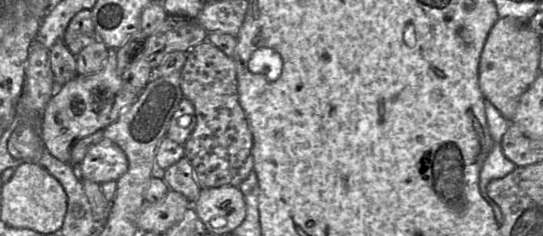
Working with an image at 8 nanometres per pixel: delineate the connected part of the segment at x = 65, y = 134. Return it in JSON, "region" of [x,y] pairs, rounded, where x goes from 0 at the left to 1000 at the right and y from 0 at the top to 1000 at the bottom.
{"region":[[[201,203],[192,284],[169,318],[142,318],[103,386],[90,424],[77,513],[77,585],[83,631],[103,674],[127,691],[133,619],[149,585],[192,547],[223,487],[252,415],[236,390],[215,297],[214,208]]]}

